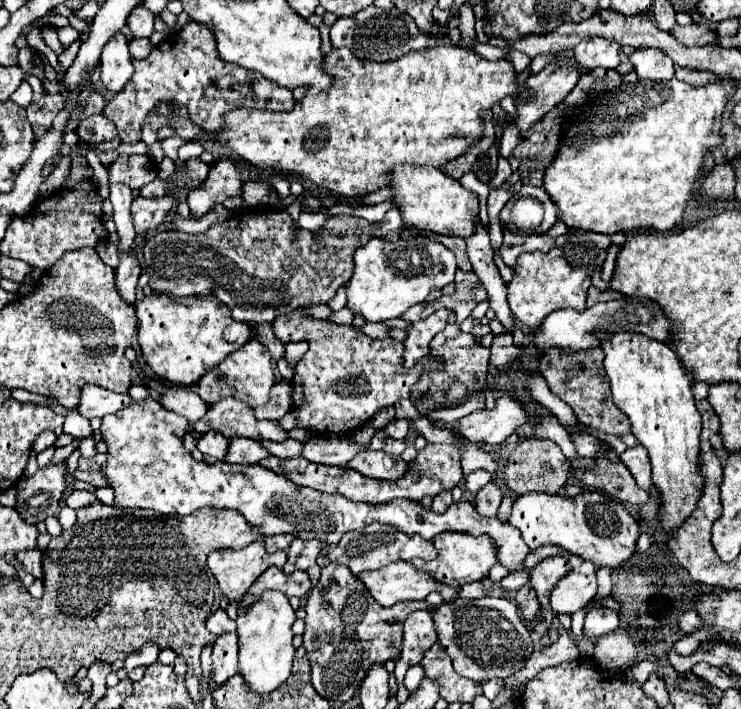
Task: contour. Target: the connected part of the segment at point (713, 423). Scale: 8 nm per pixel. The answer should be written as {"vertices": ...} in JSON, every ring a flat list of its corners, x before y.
{"vertices":[[698,400,698,402,696,402,696,408,698,408,698,412,702,414,702,434,700,434,700,438,702,438,702,440,710,440,714,434,720,432,718,416,716,416,716,412,714,412,714,408,710,406,708,400]]}

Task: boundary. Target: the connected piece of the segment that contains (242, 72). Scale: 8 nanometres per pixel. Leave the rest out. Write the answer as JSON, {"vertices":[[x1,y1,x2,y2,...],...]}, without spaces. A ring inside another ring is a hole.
{"vertices":[[194,20,182,30,166,36,158,46,154,46,148,58,132,60,132,64,136,68,134,76,104,108,104,116,116,124,120,140,126,144,140,140,146,116,160,102,186,106,190,120,210,132,218,132,224,124,224,114,236,108,288,112,288,108,294,106,290,90,278,88,278,84,266,80,258,72,250,72,238,64,222,60,210,28,204,24,194,24]]}

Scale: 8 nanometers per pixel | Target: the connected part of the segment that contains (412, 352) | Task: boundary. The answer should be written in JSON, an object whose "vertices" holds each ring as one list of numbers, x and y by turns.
{"vertices":[[440,309,424,320,417,321,406,331,406,350,402,356,402,364,410,368,416,364,426,352,430,352,430,340,441,332,448,323,448,310]]}

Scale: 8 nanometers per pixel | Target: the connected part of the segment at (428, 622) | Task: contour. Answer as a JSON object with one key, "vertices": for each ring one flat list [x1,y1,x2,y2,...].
{"vertices":[[416,610,404,620,404,642,402,642,402,656,396,662,396,680,402,682,404,674,410,666,418,664,424,652,436,642,436,628,432,622,430,612]]}

